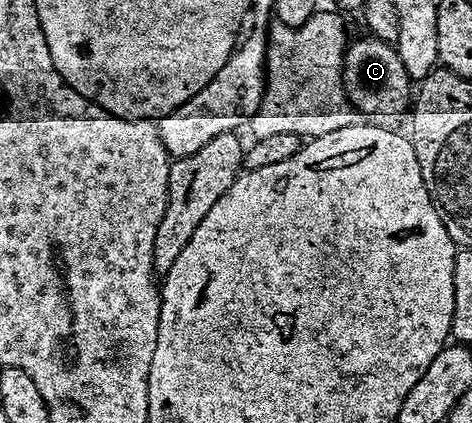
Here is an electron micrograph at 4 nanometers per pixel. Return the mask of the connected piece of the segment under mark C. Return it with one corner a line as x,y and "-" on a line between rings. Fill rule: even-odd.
364,37
348,44
345,48
345,66
341,68
341,77
346,96
362,116
373,117
369,115
397,115
400,111
408,112
411,107
411,80
403,61
399,61
399,53
396,46
391,43
385,43
382,39

